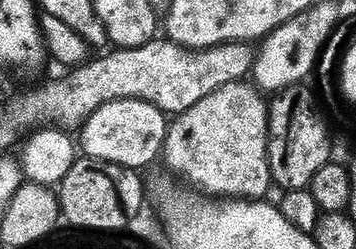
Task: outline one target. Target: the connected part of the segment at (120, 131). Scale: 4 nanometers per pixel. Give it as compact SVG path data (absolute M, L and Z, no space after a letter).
M143 99L113 100L97 108L81 127L82 153L98 162L108 162L143 172L146 171L146 166L160 161L168 129L168 115L152 103Z

